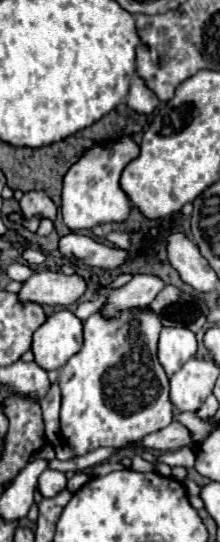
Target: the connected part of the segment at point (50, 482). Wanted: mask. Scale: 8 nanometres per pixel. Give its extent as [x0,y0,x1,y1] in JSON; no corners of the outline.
[38,470,66,498]

